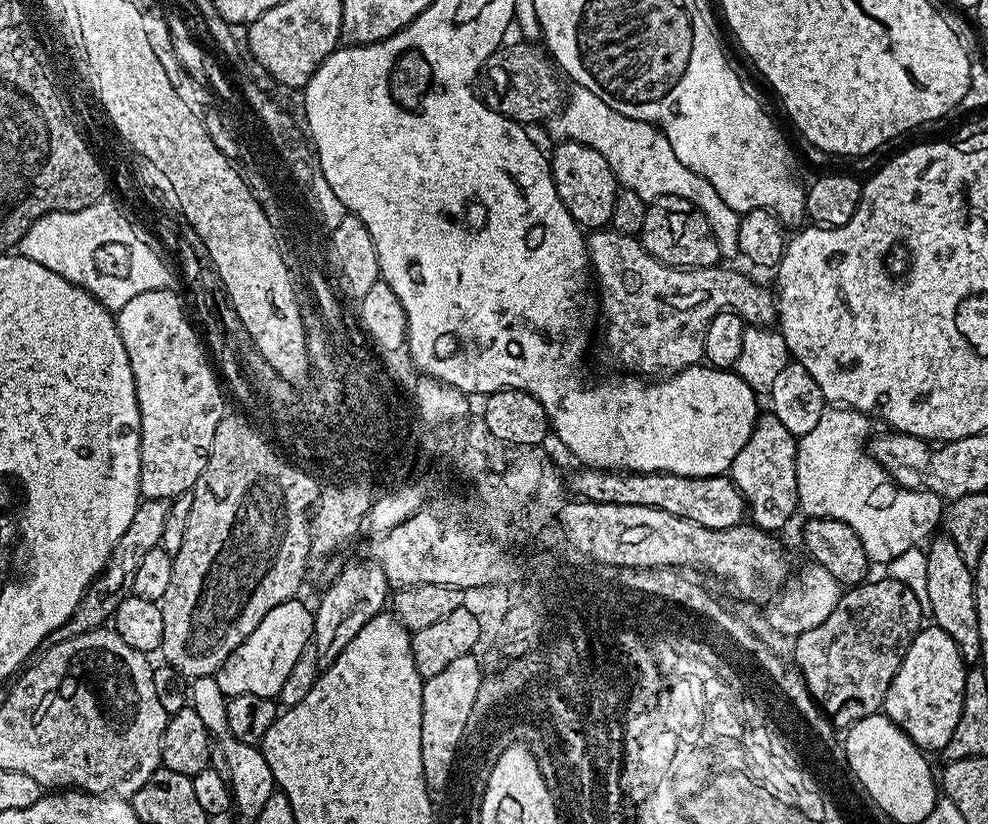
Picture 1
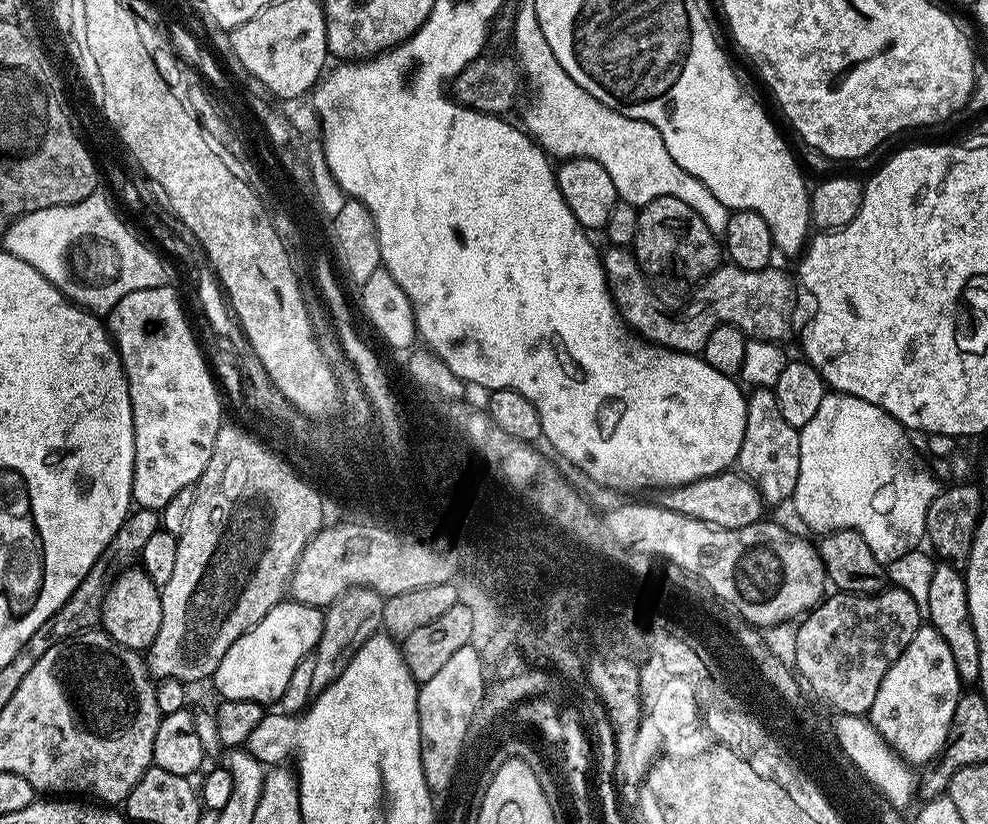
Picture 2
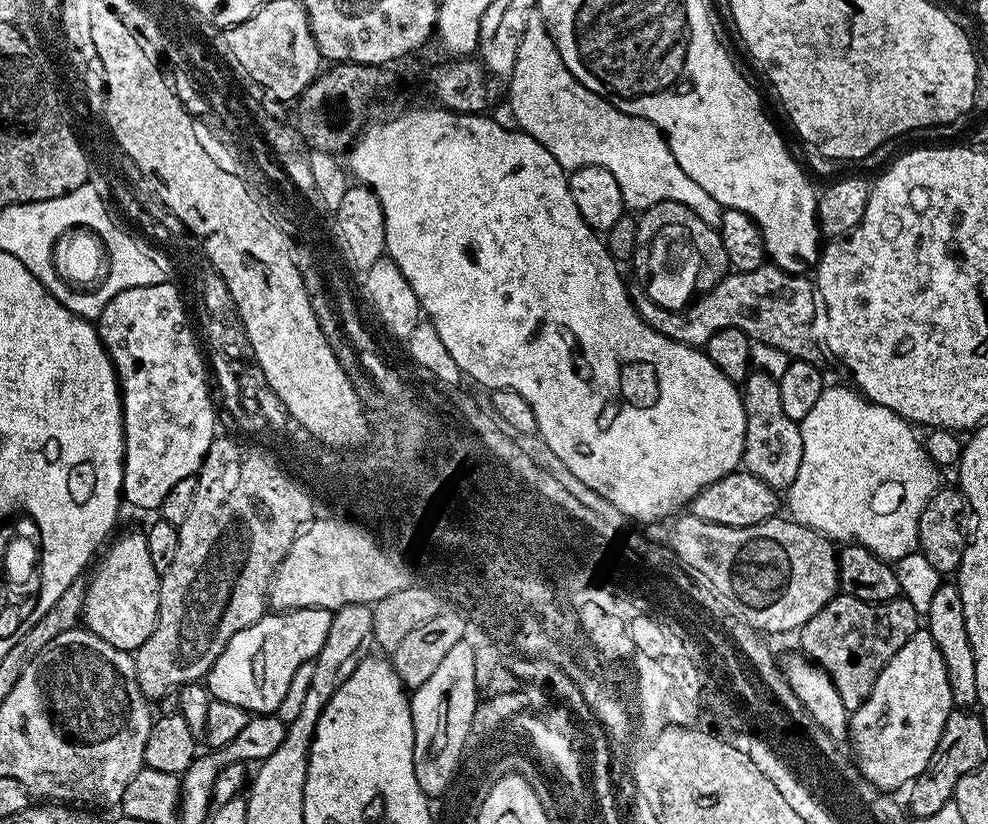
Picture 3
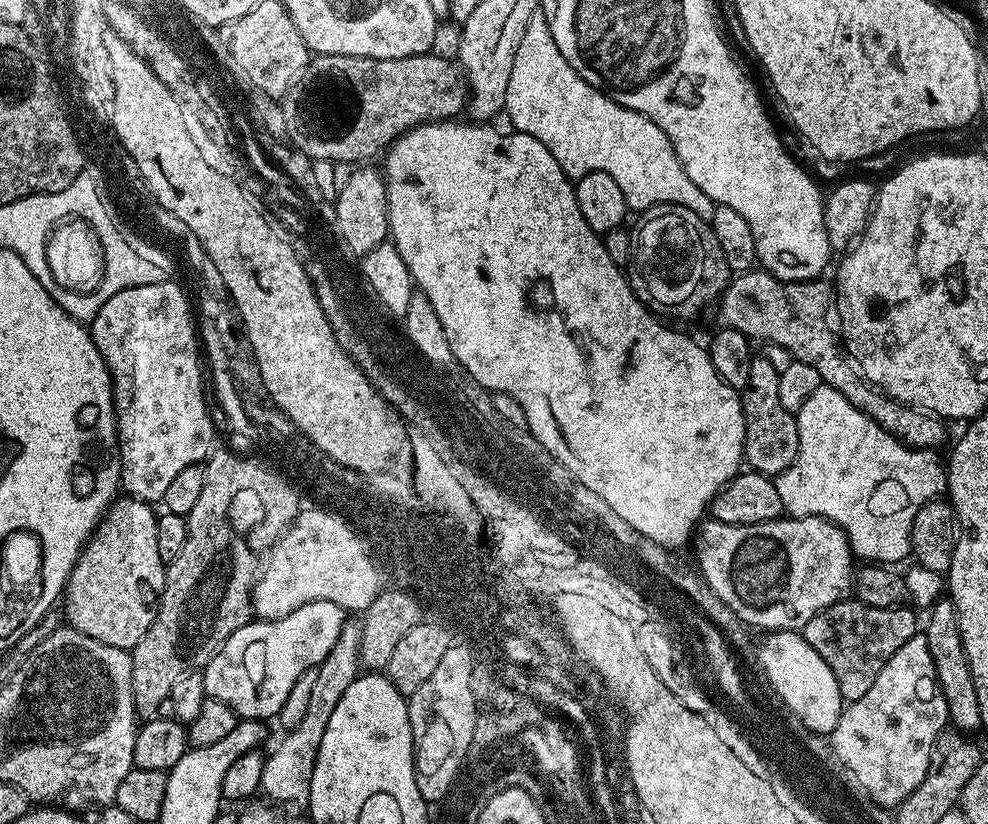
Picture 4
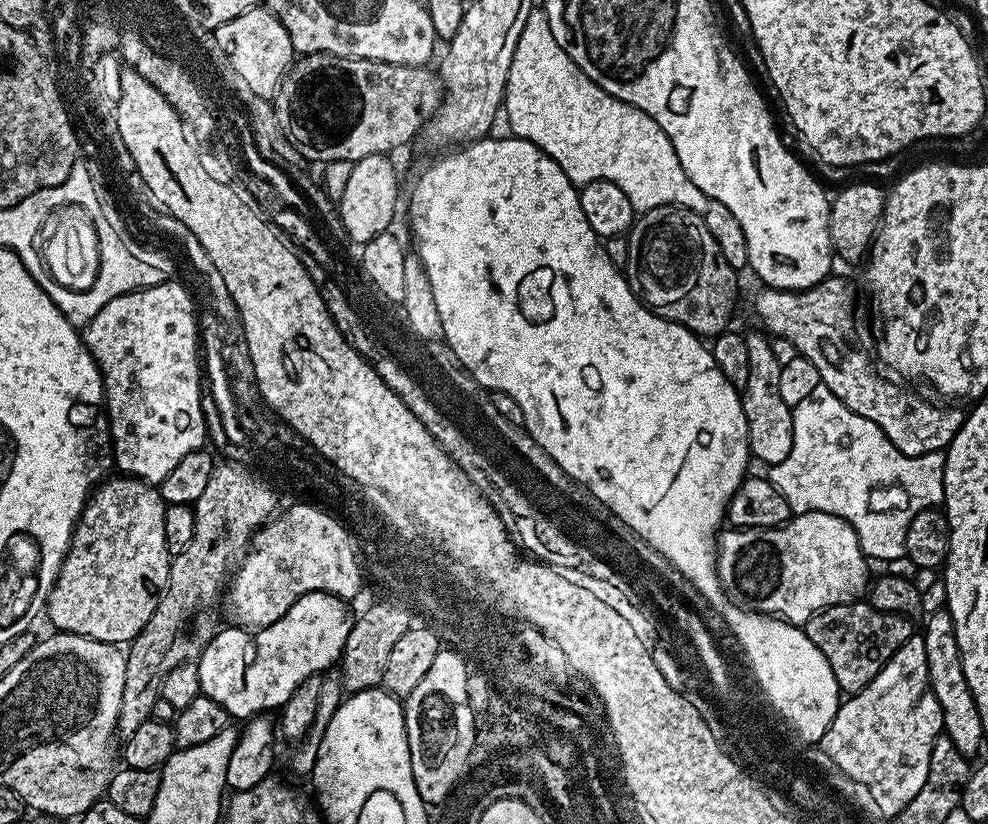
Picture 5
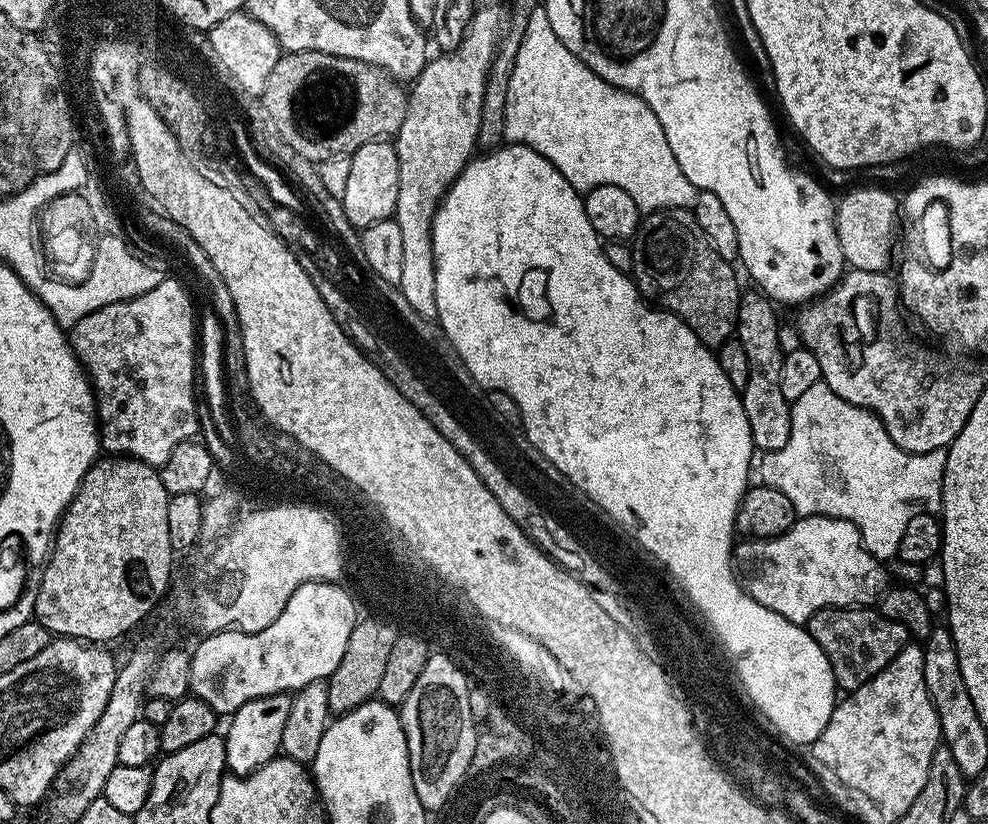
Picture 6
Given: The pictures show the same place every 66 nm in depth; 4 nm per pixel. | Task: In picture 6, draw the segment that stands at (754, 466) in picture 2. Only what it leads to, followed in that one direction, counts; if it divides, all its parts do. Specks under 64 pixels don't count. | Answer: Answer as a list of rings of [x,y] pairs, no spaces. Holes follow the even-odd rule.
[[[759,290],[751,291],[745,291],[740,297],[735,339],[740,341],[742,350],[746,350],[746,358],[750,362],[750,378],[746,378],[742,399],[746,418],[750,422],[752,446],[766,453],[782,450],[782,446],[790,442],[792,410],[790,401],[782,398],[782,362],[785,354],[778,342],[782,321],[776,317],[777,309],[773,301]]]

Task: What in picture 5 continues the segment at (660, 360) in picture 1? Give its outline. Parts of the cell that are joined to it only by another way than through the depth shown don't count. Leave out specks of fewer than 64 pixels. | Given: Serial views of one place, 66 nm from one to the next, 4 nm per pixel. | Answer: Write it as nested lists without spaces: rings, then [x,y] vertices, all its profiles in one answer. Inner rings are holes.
[[[829,275],[828,279],[801,292],[761,287],[759,289],[761,292],[752,300],[752,312],[760,319],[759,327],[772,336],[786,338],[786,342],[794,342],[797,353],[814,362],[820,375],[820,383],[828,387],[830,394],[834,394],[834,398],[838,398],[850,410],[854,410],[854,414],[862,414],[862,418],[870,418],[870,422],[874,422],[874,426],[878,426],[882,434],[890,438],[890,442],[899,452],[907,456],[944,452],[953,438],[960,435],[960,428],[966,419],[965,409],[960,409],[963,408],[960,406],[939,408],[938,405],[931,404],[930,401],[923,400],[912,392],[903,392],[898,385],[883,380],[872,369],[872,364],[868,361],[869,345],[867,348],[860,341],[860,332],[856,329],[856,292],[846,277],[836,275]]]

